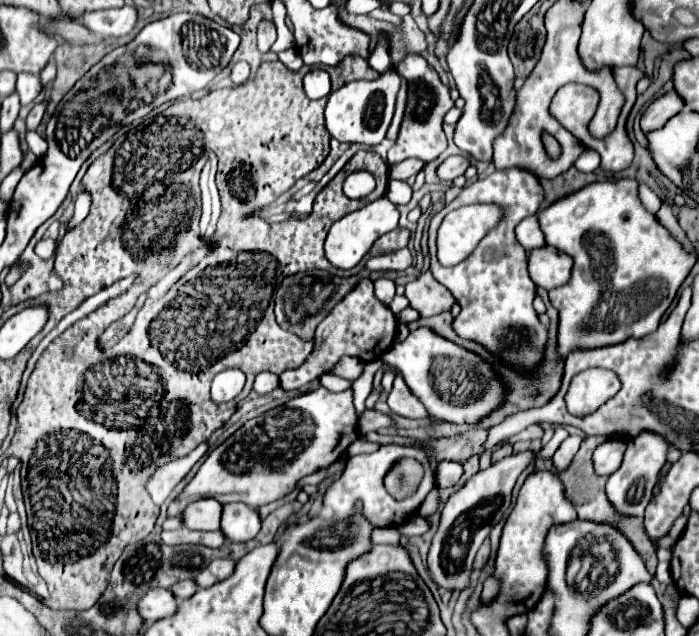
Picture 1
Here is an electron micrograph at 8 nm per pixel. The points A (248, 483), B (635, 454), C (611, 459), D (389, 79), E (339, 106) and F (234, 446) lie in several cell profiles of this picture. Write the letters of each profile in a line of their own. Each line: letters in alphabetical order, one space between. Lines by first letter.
A F
B
C
D E

